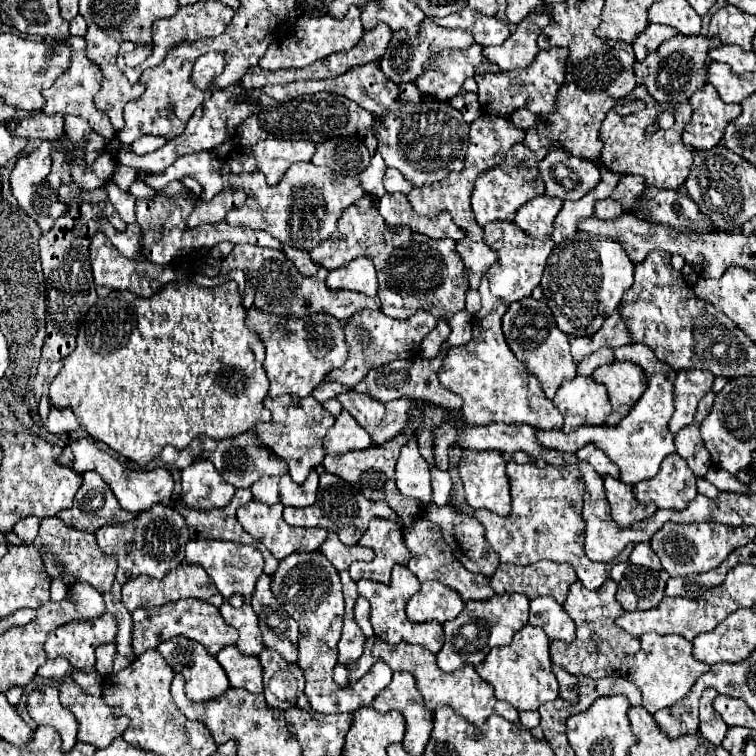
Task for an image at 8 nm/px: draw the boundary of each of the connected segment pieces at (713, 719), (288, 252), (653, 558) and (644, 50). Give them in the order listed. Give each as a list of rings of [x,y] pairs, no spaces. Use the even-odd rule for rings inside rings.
[[[705,689],[703,691],[703,697],[701,697],[701,707],[699,707],[699,721],[701,721],[701,727],[699,727],[699,733],[705,735],[705,739],[713,745],[721,745],[723,741],[723,735],[727,733],[727,725],[725,721],[717,715],[717,711],[713,709],[713,699],[717,697],[717,691],[713,689]]]
[[[285,245],[283,247],[283,253],[297,267],[297,271],[301,271],[301,275],[313,275],[321,267],[321,265],[317,265],[317,263],[311,261],[311,257],[309,257],[307,251],[301,251],[301,249],[295,249],[295,247]]]
[[[639,543],[639,545],[633,549],[633,553],[631,553],[629,559],[631,559],[633,565],[643,565],[643,567],[649,567],[649,569],[653,569],[653,571],[661,571],[661,569],[663,569],[657,553],[651,549],[649,543]]]
[[[649,25],[649,27],[645,27],[645,31],[639,33],[635,37],[635,41],[631,43],[631,47],[635,51],[635,59],[637,61],[645,59],[651,51],[655,51],[663,41],[671,39],[673,35],[677,35],[677,31],[673,31],[673,27],[665,27],[665,25]]]

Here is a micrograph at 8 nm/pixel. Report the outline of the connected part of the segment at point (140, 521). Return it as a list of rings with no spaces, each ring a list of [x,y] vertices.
[[[155,505],[129,523],[111,523],[109,527],[101,527],[101,531],[95,533],[95,537],[99,547],[107,555],[117,557],[119,563],[117,581],[123,585],[127,583],[127,579],[137,577],[141,573],[155,579],[163,579],[167,571],[179,567],[185,559],[185,545],[189,541],[189,531],[181,513],[173,511],[173,507],[169,509],[163,505]]]

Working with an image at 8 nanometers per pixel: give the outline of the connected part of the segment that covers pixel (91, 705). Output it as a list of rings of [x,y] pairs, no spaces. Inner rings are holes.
[[[67,677],[59,685],[59,691],[61,691],[61,705],[67,707],[79,721],[79,733],[77,733],[79,741],[103,749],[113,739],[121,737],[123,731],[127,729],[129,719],[115,717],[101,697],[83,693],[83,689],[77,687],[77,683],[71,677]]]

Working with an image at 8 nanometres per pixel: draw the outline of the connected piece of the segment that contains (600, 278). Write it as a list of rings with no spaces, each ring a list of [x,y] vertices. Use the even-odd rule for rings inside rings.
[[[575,233],[553,247],[543,271],[543,299],[553,311],[555,323],[569,337],[589,337],[599,331],[609,311],[621,305],[623,293],[633,285],[633,263],[623,247],[605,237]]]

